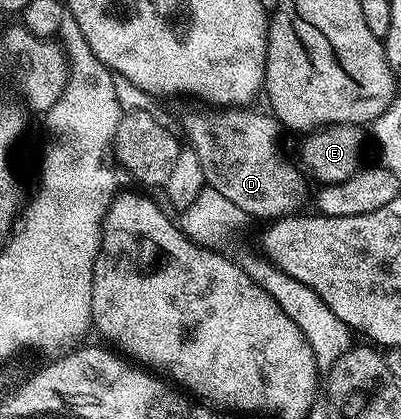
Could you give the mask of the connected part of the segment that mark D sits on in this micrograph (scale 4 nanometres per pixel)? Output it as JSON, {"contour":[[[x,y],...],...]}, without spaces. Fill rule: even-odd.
{"contour":[[[219,107],[205,112],[209,113],[187,114],[181,125],[189,136],[187,145],[199,157],[206,186],[231,199],[249,219],[276,219],[304,210],[305,200],[311,197],[310,182],[285,158],[281,150],[283,126],[272,112],[256,113],[253,107]]]}

